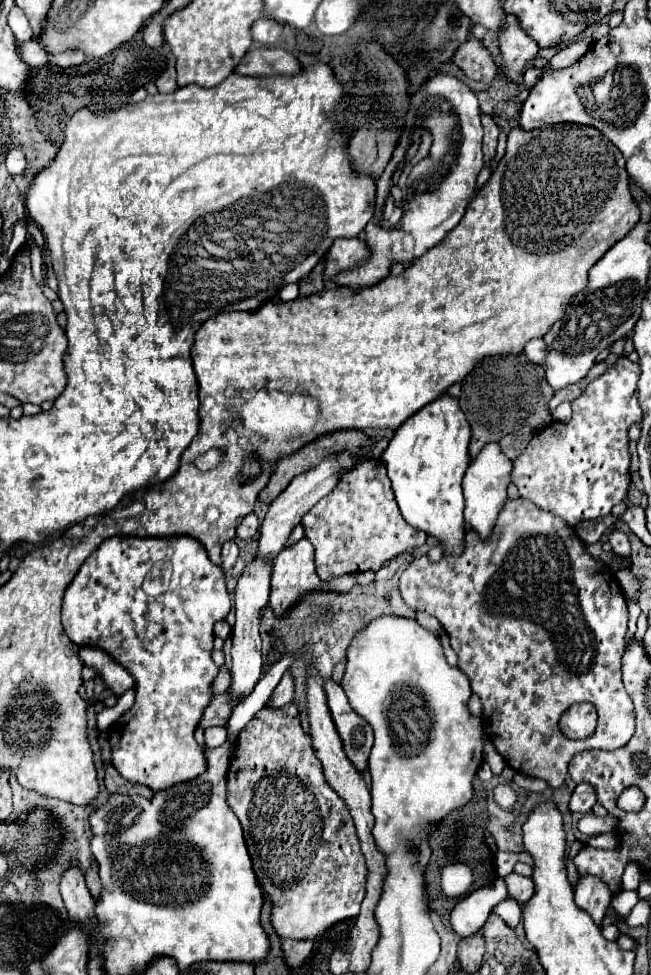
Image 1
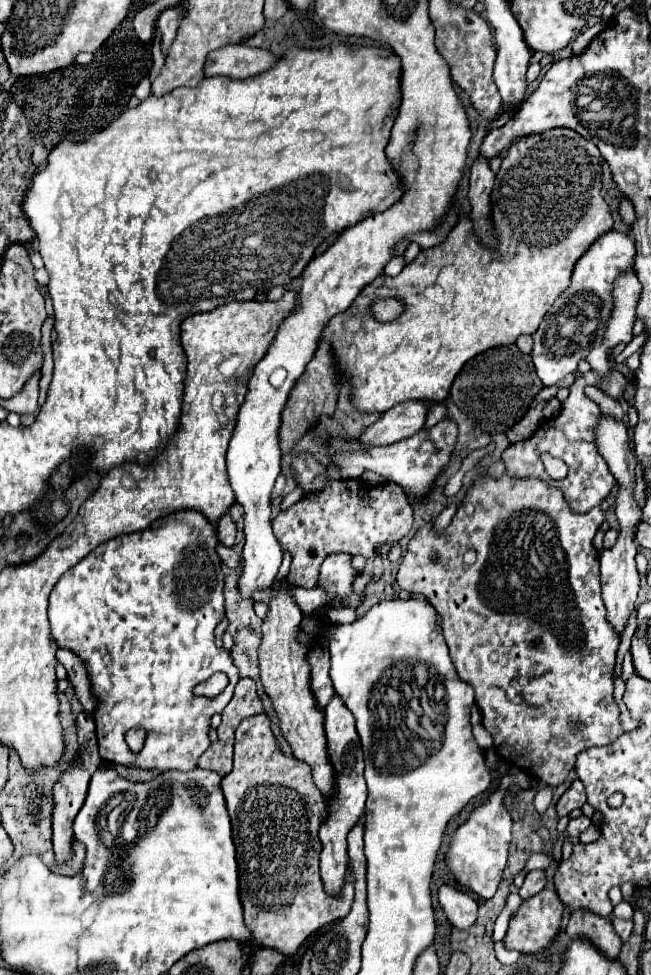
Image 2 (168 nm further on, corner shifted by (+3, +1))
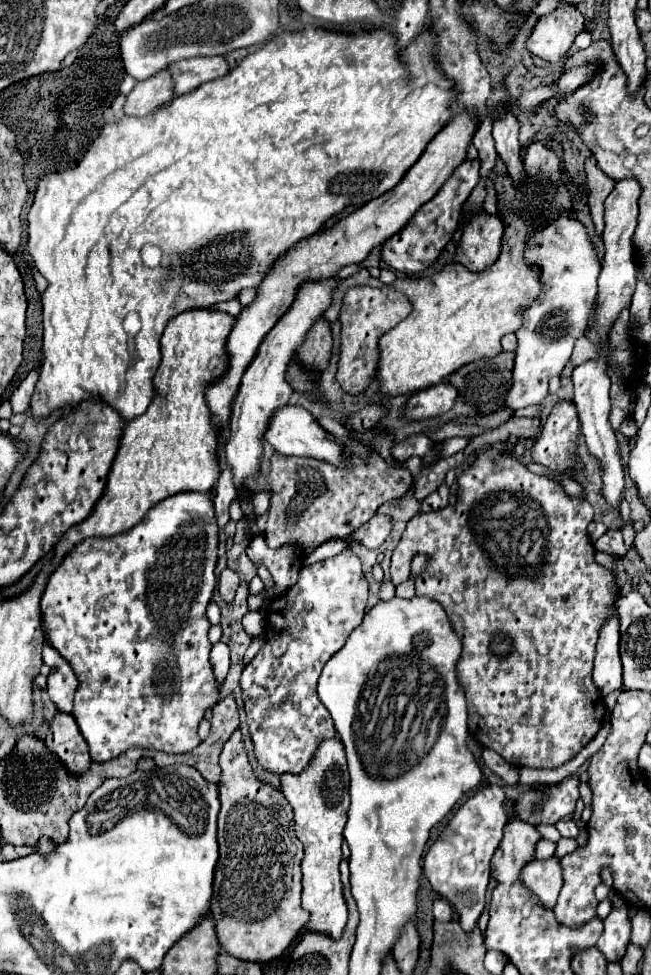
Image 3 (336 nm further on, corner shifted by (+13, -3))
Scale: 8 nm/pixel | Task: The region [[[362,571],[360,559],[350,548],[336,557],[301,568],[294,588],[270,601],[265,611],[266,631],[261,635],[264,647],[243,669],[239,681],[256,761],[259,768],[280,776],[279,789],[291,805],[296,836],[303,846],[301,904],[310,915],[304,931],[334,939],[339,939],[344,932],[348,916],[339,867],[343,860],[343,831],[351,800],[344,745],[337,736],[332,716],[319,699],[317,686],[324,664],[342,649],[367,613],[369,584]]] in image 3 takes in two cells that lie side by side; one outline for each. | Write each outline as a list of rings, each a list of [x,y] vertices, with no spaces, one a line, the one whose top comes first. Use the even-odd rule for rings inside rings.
[[[346,548],[336,557],[301,568],[294,588],[270,601],[265,611],[266,631],[261,635],[264,647],[243,669],[239,681],[248,715],[248,732],[259,768],[278,776],[284,773],[299,775],[310,766],[322,741],[337,736],[332,716],[319,699],[317,686],[324,664],[342,649],[350,633],[362,623],[367,613],[369,584],[362,571],[360,559]]]
[[[339,736],[322,741],[310,766],[299,775],[284,773],[279,776],[279,789],[291,805],[296,836],[304,852],[301,904],[310,915],[304,931],[339,939],[348,916],[339,867],[343,860],[343,831],[351,803],[346,752]]]

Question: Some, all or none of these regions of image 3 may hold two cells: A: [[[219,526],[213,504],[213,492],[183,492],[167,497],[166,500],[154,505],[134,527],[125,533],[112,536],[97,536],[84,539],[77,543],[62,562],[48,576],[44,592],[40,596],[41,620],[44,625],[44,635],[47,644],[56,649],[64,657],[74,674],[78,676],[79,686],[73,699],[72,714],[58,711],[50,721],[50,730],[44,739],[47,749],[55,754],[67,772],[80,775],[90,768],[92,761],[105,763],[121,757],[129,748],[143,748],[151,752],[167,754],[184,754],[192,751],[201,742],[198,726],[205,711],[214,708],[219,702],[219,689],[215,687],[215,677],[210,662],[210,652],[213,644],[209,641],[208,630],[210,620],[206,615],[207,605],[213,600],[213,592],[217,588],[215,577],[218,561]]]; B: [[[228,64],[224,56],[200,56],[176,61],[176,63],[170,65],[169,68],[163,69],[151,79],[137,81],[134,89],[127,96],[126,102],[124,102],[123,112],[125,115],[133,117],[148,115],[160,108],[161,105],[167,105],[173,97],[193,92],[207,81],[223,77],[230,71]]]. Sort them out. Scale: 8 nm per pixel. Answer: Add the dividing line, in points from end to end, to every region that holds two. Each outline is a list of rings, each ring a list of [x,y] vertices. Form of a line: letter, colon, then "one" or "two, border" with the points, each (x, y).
A: two, border (71, 714), (87, 744), (89, 757), (92, 760)
B: two, border (169, 68), (172, 82), (173, 96)

